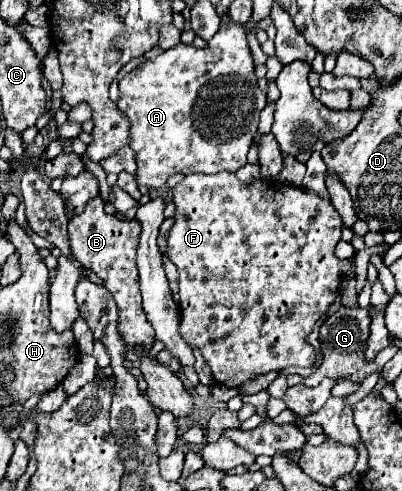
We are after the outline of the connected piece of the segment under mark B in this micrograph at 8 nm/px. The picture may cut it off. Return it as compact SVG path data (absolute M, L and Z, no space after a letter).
M96 197L90 201L90 205L86 205L86 213L74 217L74 221L68 223L68 237L72 255L88 271L94 271L104 281L104 287L112 293L120 311L118 329L128 345L126 353L134 353L134 345L146 345L146 349L150 349L156 339L152 325L146 321L146 315L142 313L142 297L138 293L138 269L136 269L136 249L140 237L138 221L136 219L120 221L114 215L106 215L102 199Z

